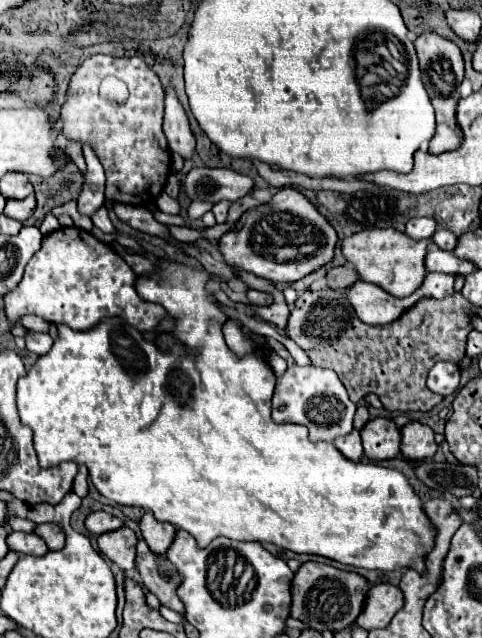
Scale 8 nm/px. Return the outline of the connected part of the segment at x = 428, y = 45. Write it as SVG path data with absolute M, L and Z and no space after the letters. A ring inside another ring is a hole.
M422 33L420 37L416 37L414 45L418 51L422 75L424 75L424 87L428 91L430 101L432 101L434 111L436 111L436 135L430 141L430 153L452 151L452 149L460 147L460 125L456 123L456 103L460 101L458 85L464 79L462 53L452 41L440 37L436 33Z

